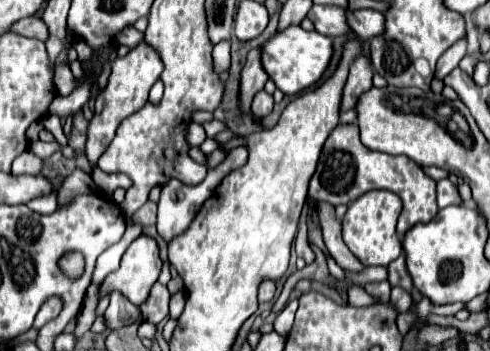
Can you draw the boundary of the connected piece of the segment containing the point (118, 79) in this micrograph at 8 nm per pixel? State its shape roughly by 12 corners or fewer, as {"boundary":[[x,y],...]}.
{"boundary":[[145,41],[111,63],[89,123],[95,167],[121,121],[147,103],[163,61]]}

